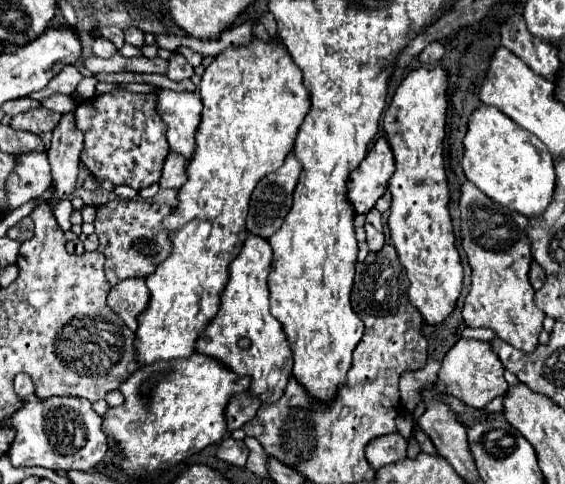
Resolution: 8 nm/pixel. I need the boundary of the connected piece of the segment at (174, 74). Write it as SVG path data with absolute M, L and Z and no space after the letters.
M171 57L169 59L169 69L167 69L167 77L173 81L183 81L183 79L191 79L194 74L194 67L191 67L185 57Z

